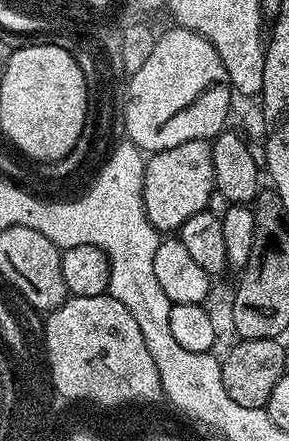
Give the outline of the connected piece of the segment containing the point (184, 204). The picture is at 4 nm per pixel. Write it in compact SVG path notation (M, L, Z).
M188 140L188 144L176 144L176 148L159 150L146 158L142 199L148 220L160 232L176 232L196 212L207 209L209 197L214 192L214 169L212 168L212 145L207 140Z

